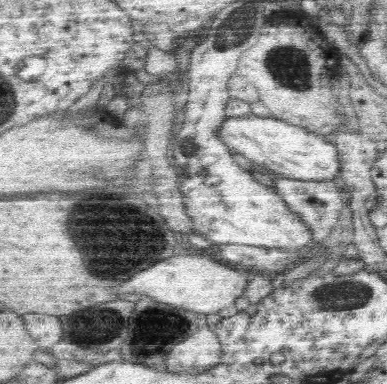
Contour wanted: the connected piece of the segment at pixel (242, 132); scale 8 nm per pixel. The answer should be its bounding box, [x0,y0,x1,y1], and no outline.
[214,114,339,181]

